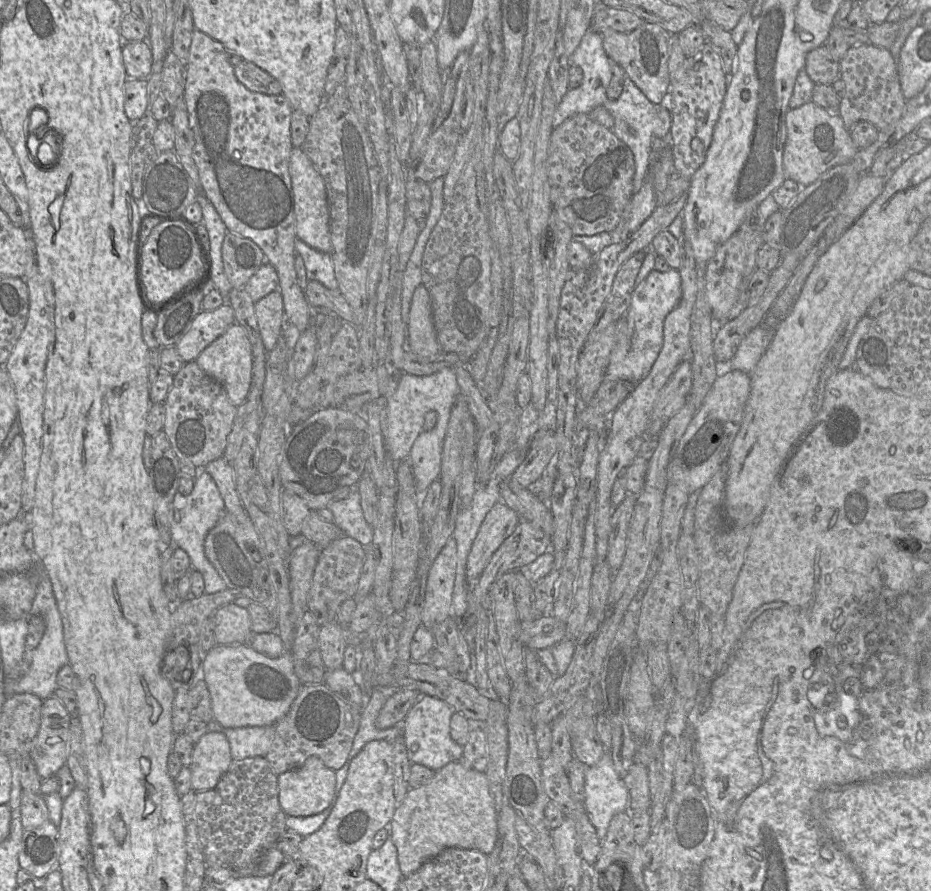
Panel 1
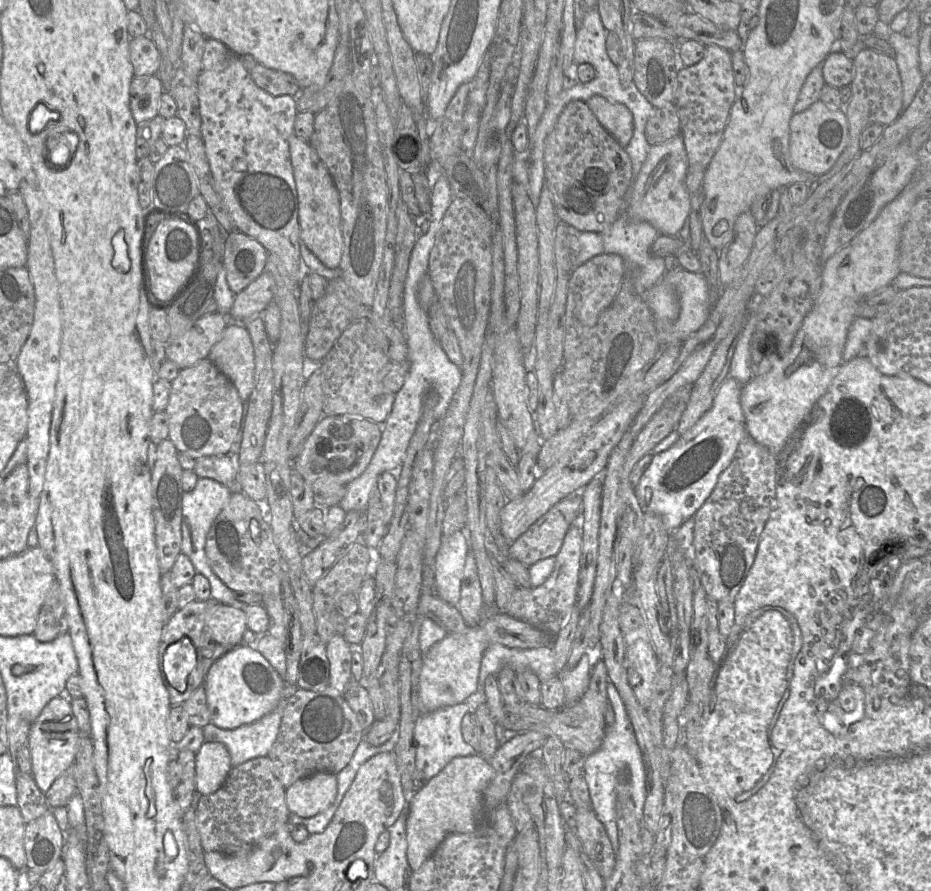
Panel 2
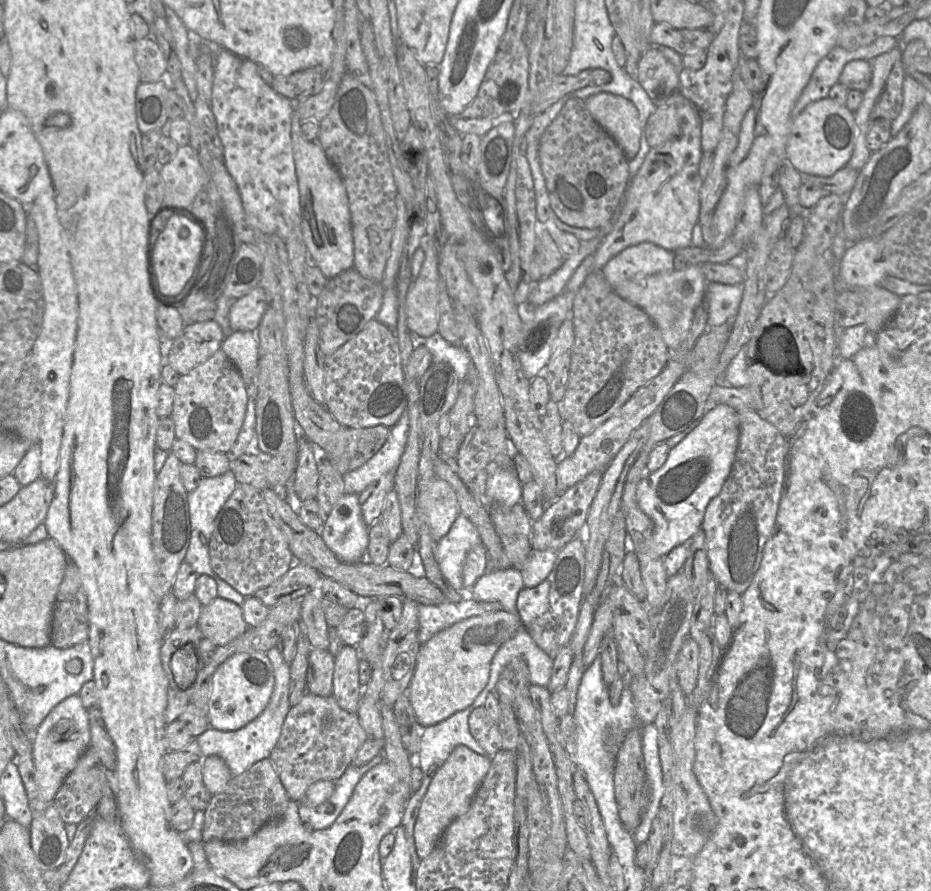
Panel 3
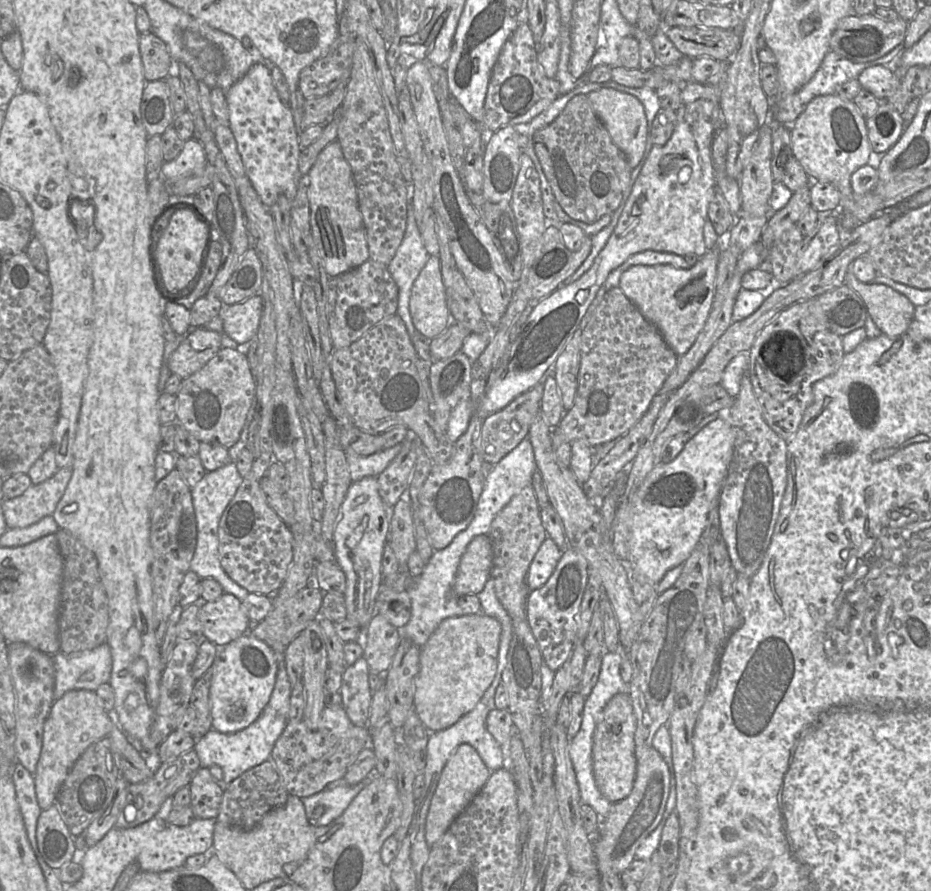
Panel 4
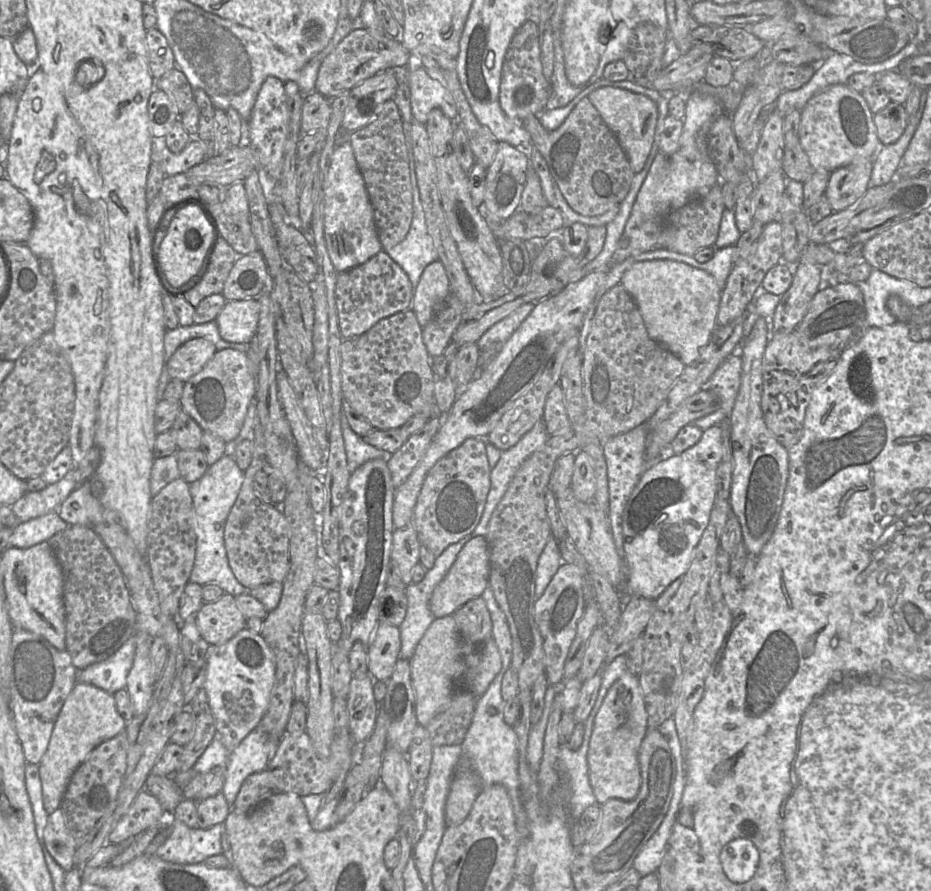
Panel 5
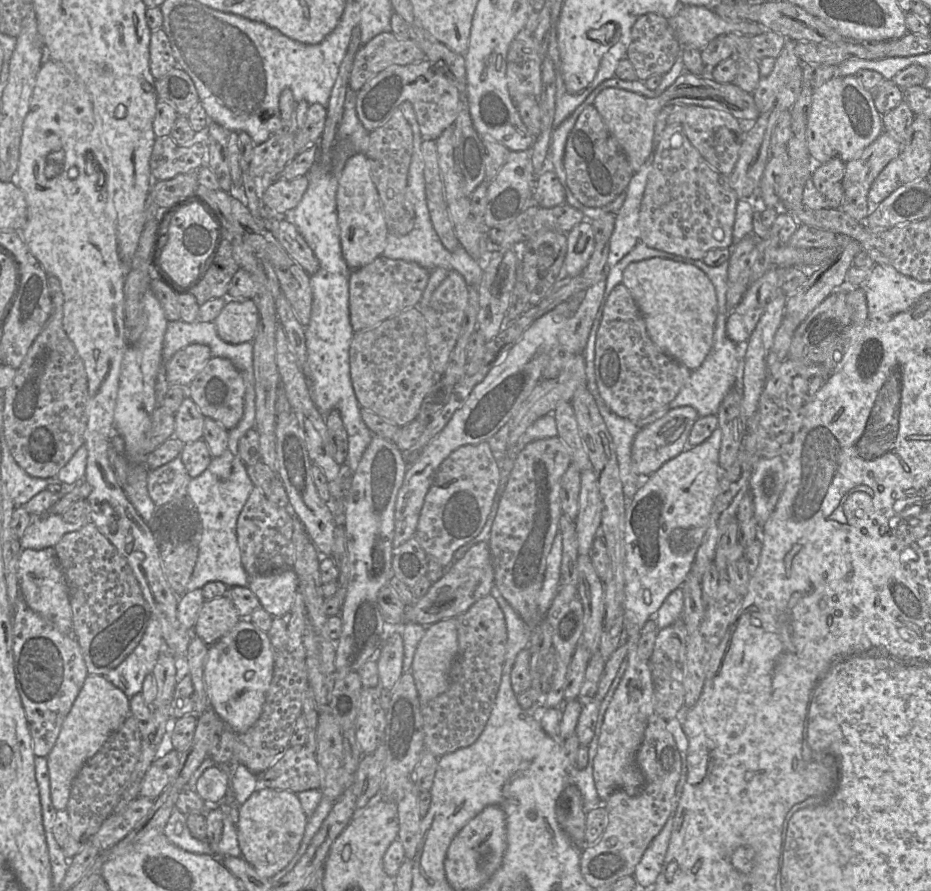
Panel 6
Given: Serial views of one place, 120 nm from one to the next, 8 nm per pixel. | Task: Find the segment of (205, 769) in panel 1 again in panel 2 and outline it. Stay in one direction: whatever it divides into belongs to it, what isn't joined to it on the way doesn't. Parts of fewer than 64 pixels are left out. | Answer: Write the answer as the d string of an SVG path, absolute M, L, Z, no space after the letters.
M205 741L196 752L195 793L210 795L225 782L233 768L226 746Z

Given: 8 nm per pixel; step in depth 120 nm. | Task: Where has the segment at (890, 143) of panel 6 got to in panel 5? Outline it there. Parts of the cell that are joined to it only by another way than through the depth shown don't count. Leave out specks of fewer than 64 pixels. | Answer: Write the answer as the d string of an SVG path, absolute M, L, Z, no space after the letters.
M874 158L858 159L852 164L831 172L824 195L834 212L847 209L869 188Z

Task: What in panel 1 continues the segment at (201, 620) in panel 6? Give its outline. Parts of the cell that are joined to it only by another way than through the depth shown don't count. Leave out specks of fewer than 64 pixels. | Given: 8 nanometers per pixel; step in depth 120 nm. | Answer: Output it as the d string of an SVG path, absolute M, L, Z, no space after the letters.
M229 603L214 613L214 633L217 645L244 644L251 633L251 618L247 609Z

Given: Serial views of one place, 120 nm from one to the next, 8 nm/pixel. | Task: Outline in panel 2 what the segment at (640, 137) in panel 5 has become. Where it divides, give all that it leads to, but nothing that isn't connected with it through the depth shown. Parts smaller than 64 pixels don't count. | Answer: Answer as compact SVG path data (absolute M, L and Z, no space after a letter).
M600 95L592 96L586 103L600 124L626 147L633 136L633 115L629 108Z

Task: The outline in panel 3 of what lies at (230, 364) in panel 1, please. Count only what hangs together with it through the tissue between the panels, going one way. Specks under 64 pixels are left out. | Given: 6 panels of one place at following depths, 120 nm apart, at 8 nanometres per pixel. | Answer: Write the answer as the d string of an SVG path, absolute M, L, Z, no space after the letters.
M233 331L224 338L221 350L238 369L246 386L251 384L259 362L256 331Z

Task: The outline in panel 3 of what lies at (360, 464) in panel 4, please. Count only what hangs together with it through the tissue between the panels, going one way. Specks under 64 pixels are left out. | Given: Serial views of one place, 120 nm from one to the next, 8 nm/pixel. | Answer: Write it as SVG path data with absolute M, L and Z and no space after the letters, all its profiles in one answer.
M405 412L390 428L381 449L361 467L343 476L345 494L361 494L370 484L395 471L405 450L409 434L409 416Z

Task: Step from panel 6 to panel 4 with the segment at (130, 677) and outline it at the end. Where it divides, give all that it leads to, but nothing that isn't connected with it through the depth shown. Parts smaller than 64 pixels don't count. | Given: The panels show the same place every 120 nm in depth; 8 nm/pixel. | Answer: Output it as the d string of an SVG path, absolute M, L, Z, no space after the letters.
M103 643L94 649L71 654L58 652L52 655L52 660L55 669L54 700L60 699L70 690L95 691L101 684L108 683L111 676L112 656L107 643Z

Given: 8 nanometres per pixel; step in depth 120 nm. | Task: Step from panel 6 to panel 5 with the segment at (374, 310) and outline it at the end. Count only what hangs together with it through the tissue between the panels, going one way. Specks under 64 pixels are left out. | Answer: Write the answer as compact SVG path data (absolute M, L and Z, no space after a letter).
M384 250L364 264L339 273L334 296L342 339L361 336L381 319L409 309L413 291L405 271Z

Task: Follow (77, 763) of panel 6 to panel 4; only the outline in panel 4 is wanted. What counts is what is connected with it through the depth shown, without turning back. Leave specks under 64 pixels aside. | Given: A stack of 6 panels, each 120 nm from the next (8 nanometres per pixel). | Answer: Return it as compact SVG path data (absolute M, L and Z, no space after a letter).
M70 690L55 700L43 728L43 743L34 774L37 802L42 810L55 804L70 769L93 743L105 738L117 724L115 711L105 710L95 691Z

